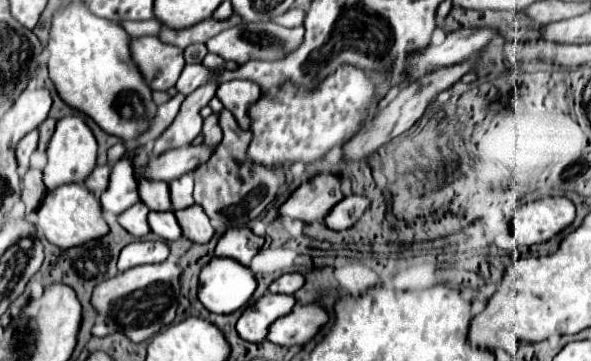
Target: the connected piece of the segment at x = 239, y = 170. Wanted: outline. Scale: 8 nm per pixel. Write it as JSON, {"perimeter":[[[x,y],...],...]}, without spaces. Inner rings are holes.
{"perimeter":[[[229,110],[219,112],[219,124],[223,128],[223,140],[215,148],[211,160],[191,172],[195,180],[195,202],[203,206],[205,214],[227,228],[245,226],[255,220],[275,198],[279,186],[285,182],[283,168],[261,168],[261,164],[249,164],[247,146],[253,136],[237,126],[237,120]]]}

